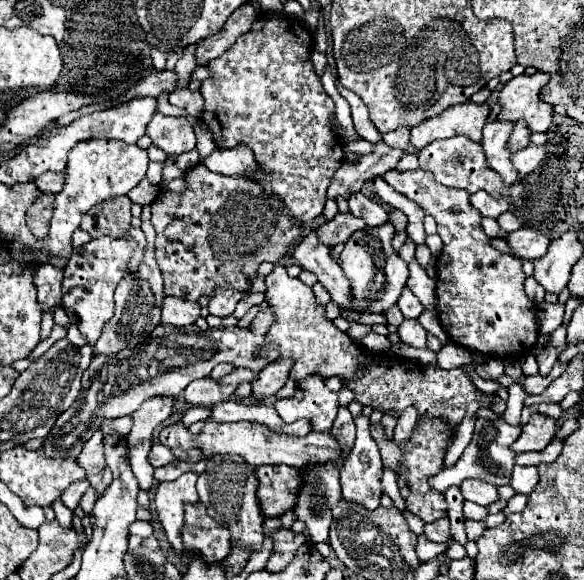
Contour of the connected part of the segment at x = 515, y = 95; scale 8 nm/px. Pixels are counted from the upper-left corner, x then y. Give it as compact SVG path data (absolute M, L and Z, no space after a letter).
M549 74L515 76L499 92L503 112L501 120L525 120L531 132L547 132L553 122L553 106L541 100L541 88L549 82Z

